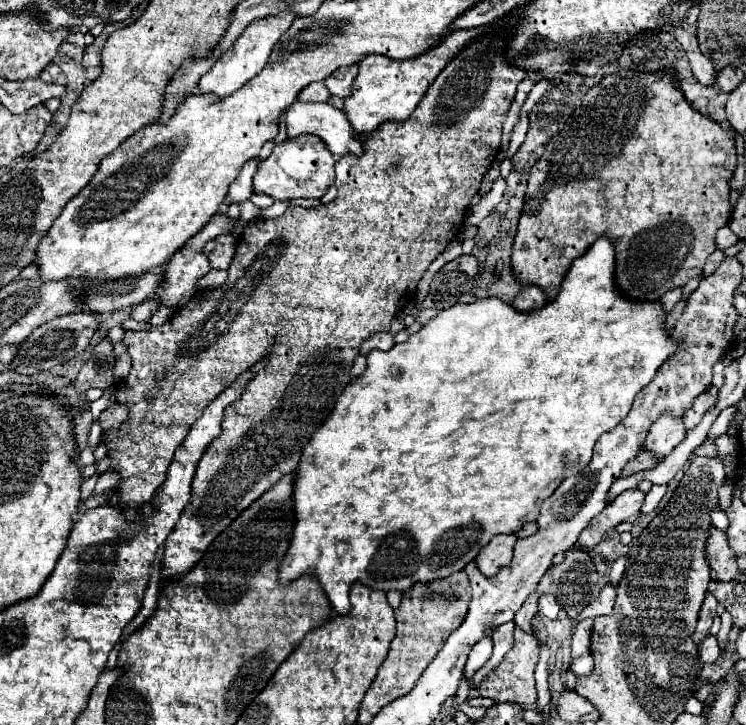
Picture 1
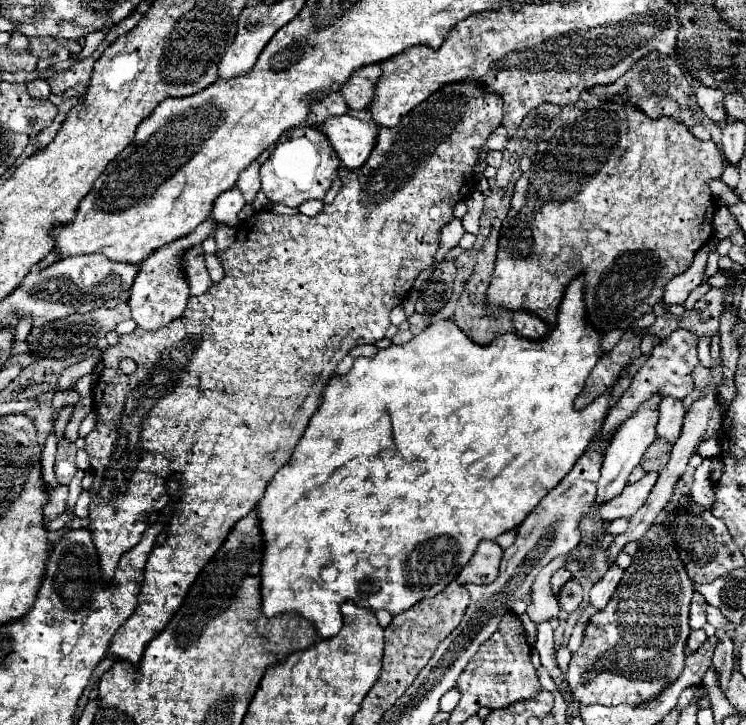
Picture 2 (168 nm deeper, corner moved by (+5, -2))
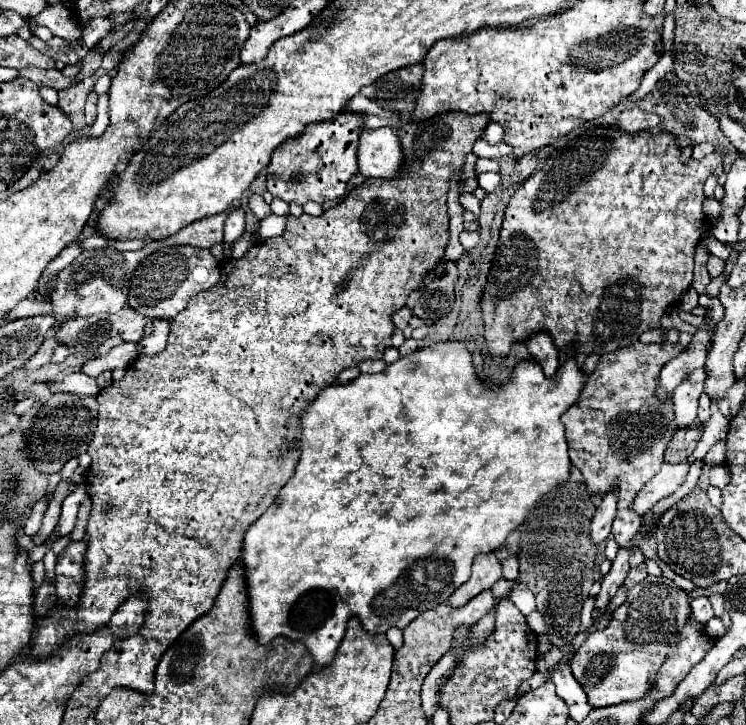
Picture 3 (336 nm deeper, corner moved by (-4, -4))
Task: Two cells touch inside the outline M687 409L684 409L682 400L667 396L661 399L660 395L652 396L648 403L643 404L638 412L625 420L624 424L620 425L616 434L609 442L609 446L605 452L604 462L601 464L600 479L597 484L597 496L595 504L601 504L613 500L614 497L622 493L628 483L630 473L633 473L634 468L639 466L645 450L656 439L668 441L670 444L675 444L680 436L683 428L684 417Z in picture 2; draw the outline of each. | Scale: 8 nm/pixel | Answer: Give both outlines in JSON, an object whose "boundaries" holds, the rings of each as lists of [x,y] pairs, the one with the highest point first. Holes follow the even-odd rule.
{"boundaries":[[[[656,393],[648,403],[638,409],[634,416],[625,420],[624,424],[620,425],[620,429],[617,429],[605,452],[604,462],[601,464],[595,504],[609,502],[622,493],[628,483],[630,473],[633,473],[634,468],[639,466],[645,450],[657,439],[655,427],[659,418],[658,406],[660,402],[661,397]]],[[[671,396],[661,399],[658,406],[659,418],[655,427],[657,439],[675,444],[682,432],[686,412],[682,400]]]]}

